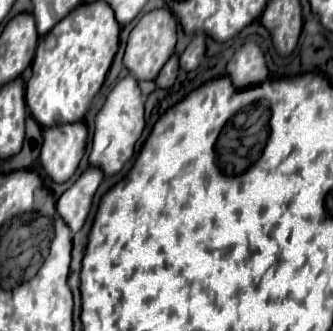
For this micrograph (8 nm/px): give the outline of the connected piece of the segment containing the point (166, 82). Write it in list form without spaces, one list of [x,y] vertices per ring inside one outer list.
[[[174,54],[170,58],[170,62],[166,62],[166,66],[160,70],[160,74],[156,78],[156,86],[158,88],[170,88],[176,80],[176,74],[178,74],[178,56]]]

